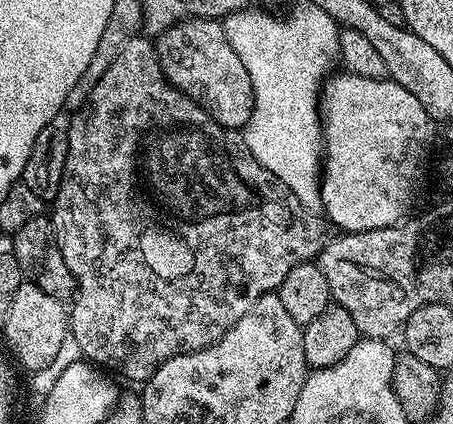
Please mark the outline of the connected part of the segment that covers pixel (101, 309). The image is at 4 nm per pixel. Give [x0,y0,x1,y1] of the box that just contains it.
[49,38,324,381]

